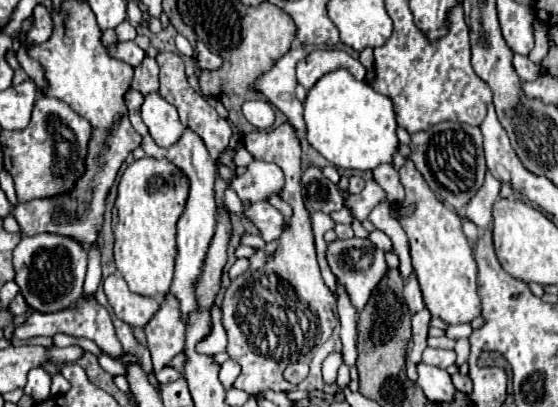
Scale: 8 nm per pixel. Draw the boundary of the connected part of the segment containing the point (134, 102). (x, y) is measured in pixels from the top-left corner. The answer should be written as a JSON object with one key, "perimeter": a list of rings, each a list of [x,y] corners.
{"perimeter":[[[129,90],[127,96],[125,96],[125,104],[127,104],[128,116],[131,124],[134,126],[136,132],[139,132],[141,136],[145,136],[149,130],[147,126],[143,124],[141,120],[141,114],[139,114],[139,106],[143,104],[143,96],[137,92],[137,90]]]}

